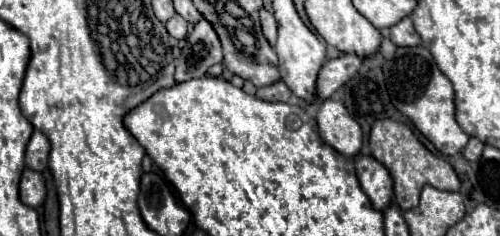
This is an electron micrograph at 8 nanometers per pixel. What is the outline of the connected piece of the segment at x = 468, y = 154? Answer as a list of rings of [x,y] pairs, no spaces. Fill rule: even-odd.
[[[471,137],[469,143],[467,143],[465,149],[463,149],[463,155],[465,155],[465,159],[469,159],[469,161],[477,161],[477,159],[481,159],[481,151],[483,151],[483,143],[481,143],[479,139]]]

